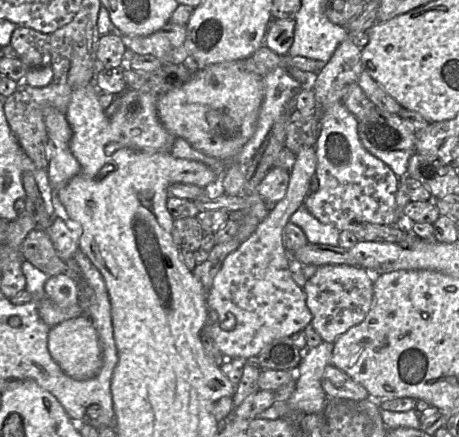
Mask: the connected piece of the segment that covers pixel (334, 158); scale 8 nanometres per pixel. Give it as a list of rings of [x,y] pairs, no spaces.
[[[343,101],[333,103],[322,112],[316,143],[319,188],[308,195],[304,206],[319,221],[335,226],[339,231],[356,233],[367,223],[400,225],[396,205],[400,179],[386,163],[363,147],[357,126],[358,119]]]

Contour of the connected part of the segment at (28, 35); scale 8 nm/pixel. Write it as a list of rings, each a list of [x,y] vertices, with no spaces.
[[[17,26],[12,32],[10,46],[28,69],[50,65],[50,34],[35,29]]]

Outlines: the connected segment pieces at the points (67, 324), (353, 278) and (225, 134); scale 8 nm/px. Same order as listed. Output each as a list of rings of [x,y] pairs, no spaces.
[[[86,315],[63,321],[51,327],[48,333],[48,350],[61,369],[76,380],[94,377],[102,364],[99,337],[92,320]]]
[[[324,265],[303,287],[306,304],[312,313],[312,325],[325,342],[334,343],[351,327],[361,323],[371,309],[374,276],[368,271],[349,265]]]
[[[240,59],[202,67],[187,82],[158,95],[157,99],[159,119],[173,136],[182,137],[202,153],[226,162],[222,183],[227,195],[239,195],[243,187],[244,168],[236,162],[236,157],[256,130],[264,93],[263,76],[245,69],[243,62]]]

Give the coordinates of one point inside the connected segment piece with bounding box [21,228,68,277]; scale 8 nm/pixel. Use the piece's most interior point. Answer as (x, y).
(37, 248)

